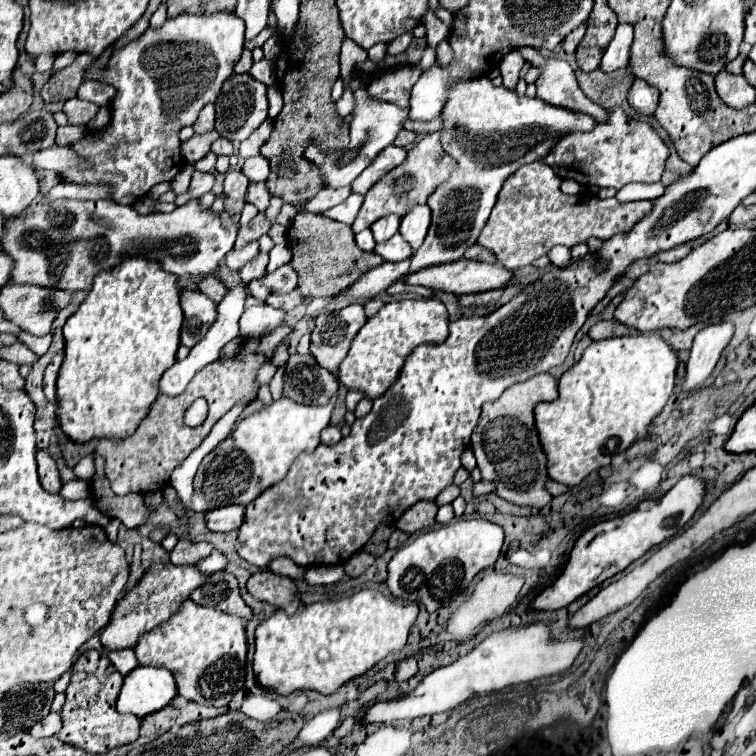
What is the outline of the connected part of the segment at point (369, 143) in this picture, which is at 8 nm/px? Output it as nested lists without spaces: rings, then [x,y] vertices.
[[[362,84],[358,90],[354,90],[354,110],[352,110],[352,122],[350,123],[350,142],[344,152],[336,152],[336,154],[322,154],[318,150],[318,146],[314,142],[310,142],[310,148],[308,148],[308,158],[322,166],[322,176],[324,176],[324,182],[328,188],[340,188],[340,186],[346,186],[346,184],[352,184],[360,172],[386,148],[390,146],[398,132],[402,130],[402,124],[404,120],[408,118],[410,110],[408,108],[398,108],[396,104],[388,104],[388,102],[380,102],[376,98],[372,98],[366,90],[366,86]]]

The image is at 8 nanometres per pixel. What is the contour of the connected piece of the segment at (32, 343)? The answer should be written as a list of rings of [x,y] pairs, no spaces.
[[[20,332],[18,334],[18,340],[20,342],[24,342],[32,352],[36,352],[38,356],[44,356],[46,352],[48,352],[48,348],[50,348],[50,342],[52,342],[52,336],[48,334],[48,336],[32,336],[32,334],[28,334],[28,332]]]

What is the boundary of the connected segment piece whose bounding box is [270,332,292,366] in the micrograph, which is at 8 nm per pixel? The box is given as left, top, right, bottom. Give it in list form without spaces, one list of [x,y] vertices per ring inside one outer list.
[[[292,332],[286,336],[286,340],[284,340],[284,342],[280,342],[280,344],[278,344],[276,352],[272,354],[270,362],[272,362],[274,366],[284,366],[284,364],[288,362],[288,342],[290,342],[290,336],[292,336]]]

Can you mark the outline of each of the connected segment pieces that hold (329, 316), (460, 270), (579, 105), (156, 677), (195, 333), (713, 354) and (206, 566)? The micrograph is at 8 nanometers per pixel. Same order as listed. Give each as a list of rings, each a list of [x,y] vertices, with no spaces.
[[[360,304],[346,306],[338,312],[318,314],[314,320],[316,326],[312,330],[310,354],[322,368],[336,374],[350,350],[354,336],[366,324],[366,320],[368,318]]]
[[[462,258],[446,266],[440,264],[436,268],[424,268],[412,276],[404,276],[404,280],[408,280],[408,284],[420,284],[432,290],[462,296],[488,292],[494,288],[506,288],[514,280],[514,274],[502,264],[488,264]]]
[[[520,47],[518,51],[526,61],[542,59],[540,66],[544,68],[544,72],[536,80],[538,96],[542,100],[546,100],[548,104],[564,106],[564,108],[576,108],[578,112],[592,114],[598,122],[608,122],[610,114],[602,106],[586,98],[586,94],[576,82],[574,70],[570,68],[566,60],[548,60],[539,53],[539,50],[531,47]]]
[[[140,666],[124,678],[124,686],[118,696],[118,712],[146,718],[166,708],[176,696],[176,680],[168,670]]]
[[[182,290],[180,304],[184,310],[184,326],[182,326],[180,340],[184,346],[192,348],[196,342],[204,338],[204,334],[214,324],[218,306],[198,290]]]
[[[720,322],[700,330],[690,348],[690,358],[686,362],[686,376],[680,384],[682,392],[690,392],[696,386],[704,384],[712,374],[722,350],[730,342],[734,334],[734,326],[730,322]]]
[[[214,550],[208,558],[204,558],[204,560],[198,562],[198,568],[200,568],[202,572],[208,572],[208,574],[210,574],[210,572],[216,572],[216,570],[224,570],[226,564],[228,564],[228,558],[226,558],[222,552]]]

